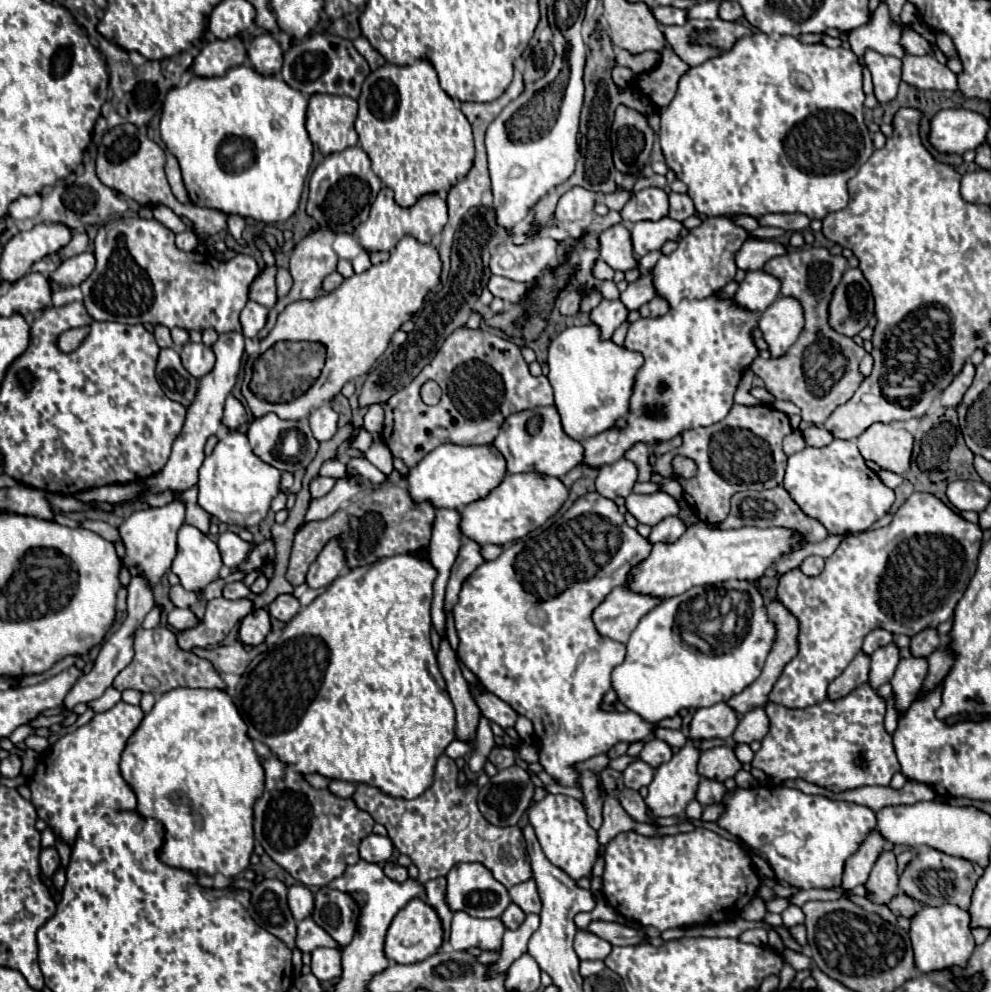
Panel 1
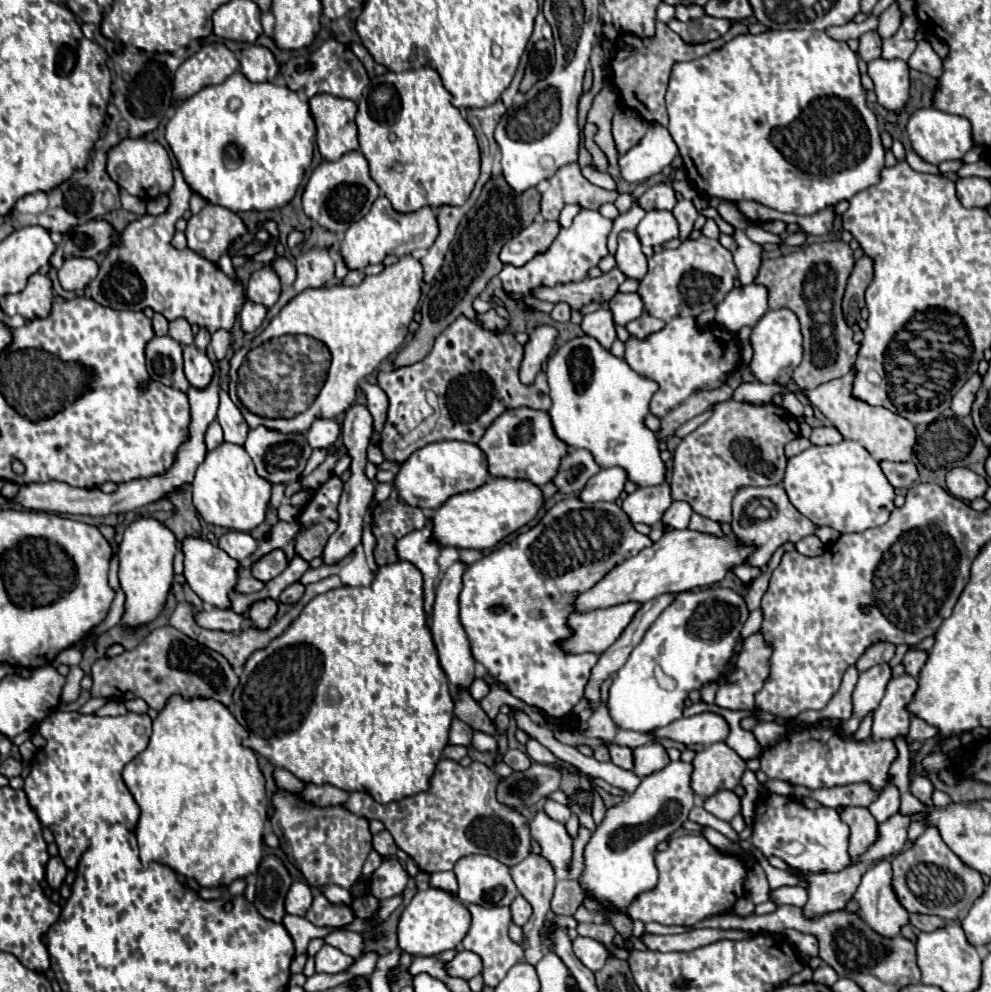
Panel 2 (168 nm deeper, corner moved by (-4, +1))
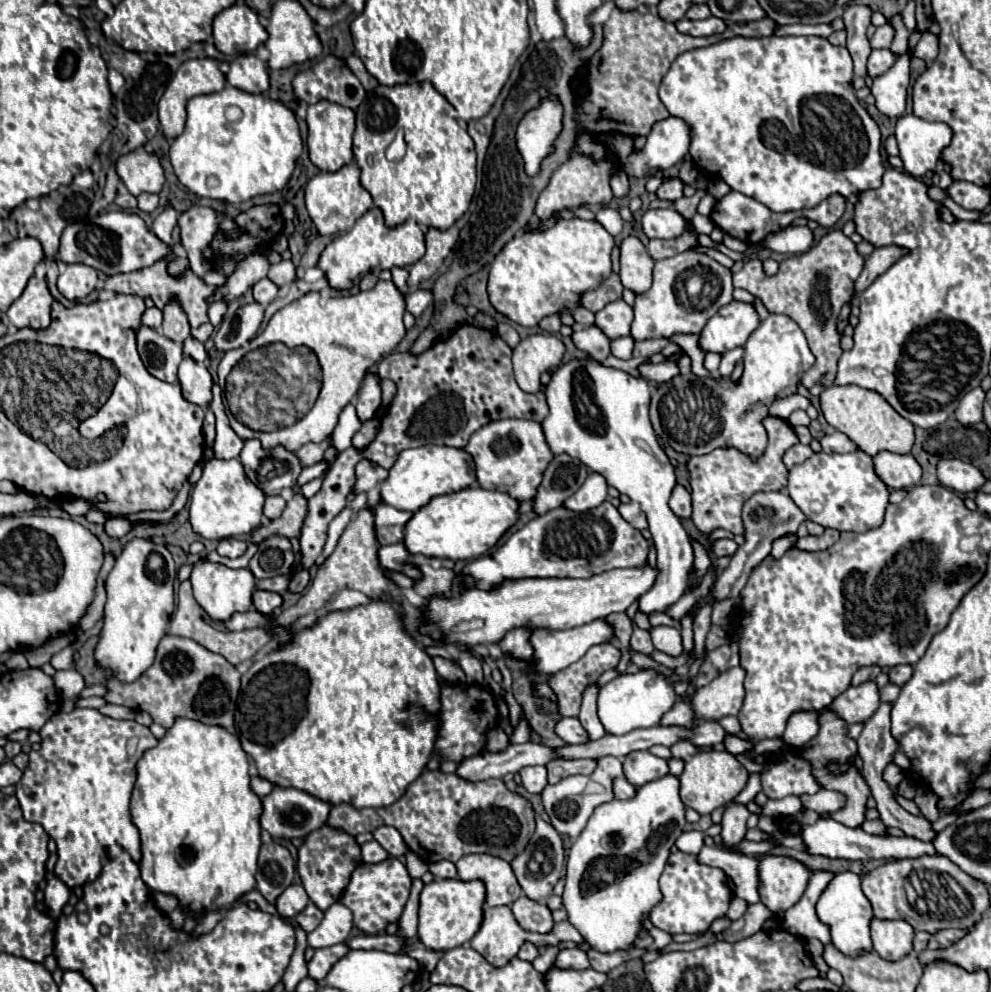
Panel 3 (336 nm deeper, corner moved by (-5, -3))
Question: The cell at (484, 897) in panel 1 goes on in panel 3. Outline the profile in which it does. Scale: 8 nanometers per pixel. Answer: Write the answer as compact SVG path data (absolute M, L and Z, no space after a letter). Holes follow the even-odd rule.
M467 854L457 864L459 878L463 882L481 880L485 884L487 906L509 906L521 896L519 882L511 870L511 864L487 854Z

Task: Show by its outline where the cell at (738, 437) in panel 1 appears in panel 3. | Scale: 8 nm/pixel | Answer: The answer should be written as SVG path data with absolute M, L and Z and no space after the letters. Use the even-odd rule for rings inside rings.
M767 416L763 420L769 442L763 454L753 460L737 448L717 448L703 456L689 456L685 468L689 472L689 486L693 498L693 522L701 532L711 532L715 528L725 528L737 536L743 534L741 506L743 502L759 490L783 490L787 486L787 468L783 464L783 454L787 448L799 442L791 424L783 418Z

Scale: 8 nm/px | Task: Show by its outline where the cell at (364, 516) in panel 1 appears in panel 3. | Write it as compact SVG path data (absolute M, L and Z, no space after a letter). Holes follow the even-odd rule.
M385 526L385 528L377 528L377 542L381 546L393 544L393 542L401 542L403 540L403 528L399 526Z

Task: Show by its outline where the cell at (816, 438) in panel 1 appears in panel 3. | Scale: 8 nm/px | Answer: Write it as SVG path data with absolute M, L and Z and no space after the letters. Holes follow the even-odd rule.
M833 432L821 438L823 452L853 452L857 446L843 434L843 432Z

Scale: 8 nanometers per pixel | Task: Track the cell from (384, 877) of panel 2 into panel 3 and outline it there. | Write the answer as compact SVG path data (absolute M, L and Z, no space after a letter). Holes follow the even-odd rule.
M391 856L379 864L359 864L359 868L351 876L349 886L343 890L341 902L353 912L355 928L363 930L365 934L377 934L385 930L389 922L399 920L409 898L409 890L411 878L407 874L407 868Z

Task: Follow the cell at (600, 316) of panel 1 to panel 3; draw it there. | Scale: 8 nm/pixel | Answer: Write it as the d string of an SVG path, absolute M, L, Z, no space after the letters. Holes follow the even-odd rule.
M587 326L583 330L577 330L573 334L573 342L579 350L583 350L585 354L593 356L595 360L603 362L611 352L609 352L609 344L611 340L605 336L605 332L599 326Z

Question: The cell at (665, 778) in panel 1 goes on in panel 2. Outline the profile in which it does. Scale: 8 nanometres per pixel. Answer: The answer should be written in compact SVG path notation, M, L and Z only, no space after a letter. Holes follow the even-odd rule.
M682 760L670 762L666 768L642 778L640 786L630 796L606 810L604 820L584 846L584 872L578 878L584 890L582 904L590 912L626 912L642 892L654 890L654 884L658 884L658 870L654 864L656 846L682 828L696 802L690 788L690 774L692 764ZM604 902L610 902L614 910L606 908Z

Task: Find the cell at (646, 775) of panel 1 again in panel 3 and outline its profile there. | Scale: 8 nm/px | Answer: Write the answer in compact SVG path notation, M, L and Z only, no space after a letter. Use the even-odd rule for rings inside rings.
M563 718L557 722L555 732L569 744L587 744L591 742L591 738L587 736L585 728L581 726L579 718Z

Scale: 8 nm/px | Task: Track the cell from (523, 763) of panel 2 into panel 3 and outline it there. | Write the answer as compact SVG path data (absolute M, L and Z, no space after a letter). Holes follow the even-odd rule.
M525 766L519 770L523 786L527 792L539 794L547 786L547 770L545 766Z

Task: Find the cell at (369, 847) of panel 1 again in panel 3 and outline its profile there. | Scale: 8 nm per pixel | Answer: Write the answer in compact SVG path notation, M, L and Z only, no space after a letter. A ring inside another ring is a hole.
M381 826L381 828L377 828L377 830L373 832L373 836L375 836L375 840L377 840L391 856L395 856L395 858L399 858L399 856L403 856L403 854L407 852L407 844L405 844L403 838L399 836L399 832L397 832L395 828L391 828L391 826Z

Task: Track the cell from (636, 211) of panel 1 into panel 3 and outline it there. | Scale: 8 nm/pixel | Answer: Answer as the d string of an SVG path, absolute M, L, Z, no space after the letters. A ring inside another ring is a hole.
M671 178L667 182L663 182L657 190L657 198L659 200L669 200L669 202L675 202L683 196L683 182L679 178Z

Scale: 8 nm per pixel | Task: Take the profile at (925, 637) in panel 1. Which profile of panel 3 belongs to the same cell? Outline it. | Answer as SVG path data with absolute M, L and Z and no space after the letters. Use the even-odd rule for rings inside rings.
M899 664L899 666L893 666L891 672L889 672L889 678L891 682L895 682L897 686L903 686L907 684L907 680L913 676L913 666L909 664Z

